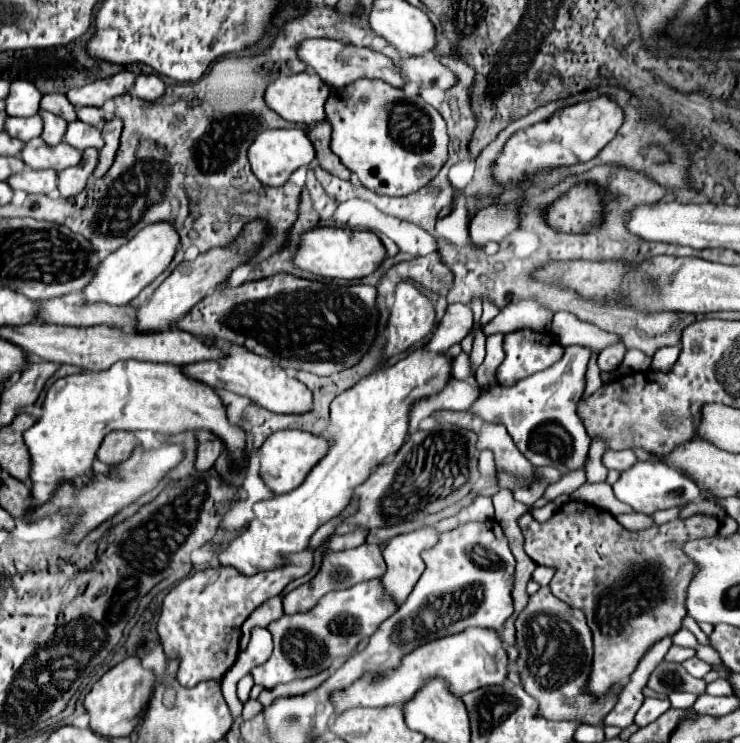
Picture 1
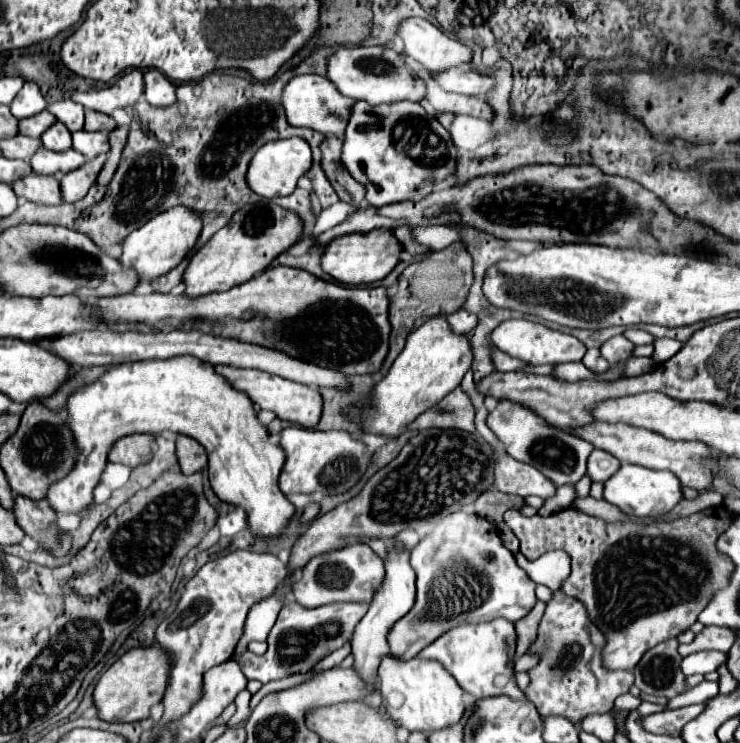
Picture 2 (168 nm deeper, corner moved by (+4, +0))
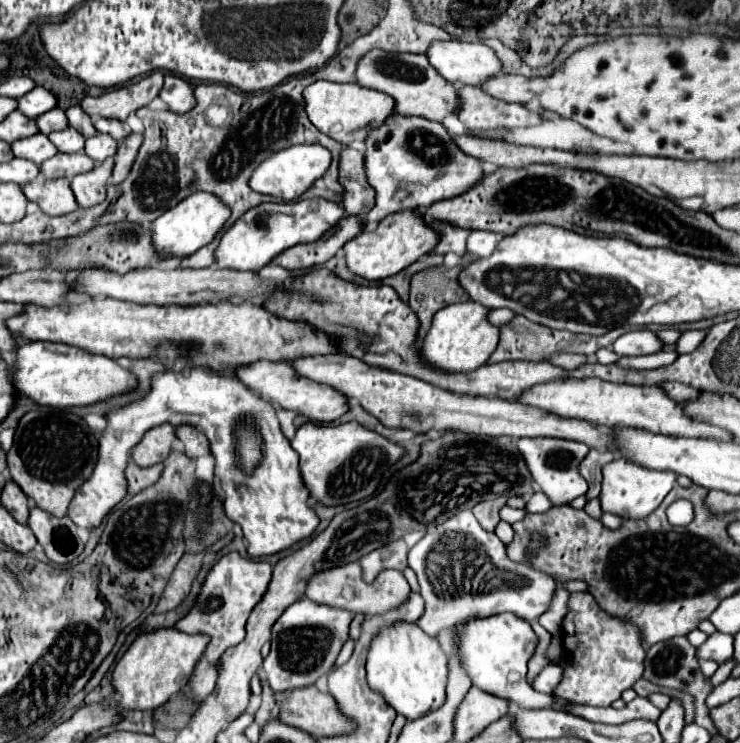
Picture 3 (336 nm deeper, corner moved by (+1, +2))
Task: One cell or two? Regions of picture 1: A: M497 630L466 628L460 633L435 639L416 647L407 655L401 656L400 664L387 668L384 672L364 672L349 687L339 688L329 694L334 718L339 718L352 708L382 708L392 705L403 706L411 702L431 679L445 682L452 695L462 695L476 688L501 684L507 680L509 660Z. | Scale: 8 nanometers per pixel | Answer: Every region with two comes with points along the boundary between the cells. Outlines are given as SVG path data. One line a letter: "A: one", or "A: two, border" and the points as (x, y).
A: one

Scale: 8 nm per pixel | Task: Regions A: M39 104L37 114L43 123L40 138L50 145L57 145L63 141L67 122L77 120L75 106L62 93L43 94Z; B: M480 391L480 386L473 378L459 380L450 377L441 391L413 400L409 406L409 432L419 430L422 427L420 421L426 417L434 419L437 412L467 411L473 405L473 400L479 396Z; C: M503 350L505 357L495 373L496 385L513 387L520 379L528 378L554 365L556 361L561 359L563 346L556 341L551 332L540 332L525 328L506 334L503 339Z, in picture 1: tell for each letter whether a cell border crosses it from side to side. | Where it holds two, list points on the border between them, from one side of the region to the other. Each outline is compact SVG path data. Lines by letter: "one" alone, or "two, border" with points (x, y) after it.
A: two, border (40, 108), (44, 108), (67, 121)
B: one
C: one

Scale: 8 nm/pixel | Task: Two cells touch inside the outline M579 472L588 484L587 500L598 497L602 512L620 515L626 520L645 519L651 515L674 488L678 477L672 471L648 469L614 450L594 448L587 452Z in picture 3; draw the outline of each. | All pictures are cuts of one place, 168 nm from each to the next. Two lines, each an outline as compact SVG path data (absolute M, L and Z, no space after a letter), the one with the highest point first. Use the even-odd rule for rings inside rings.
M590 448L587 452L579 468L584 481L587 481L588 484L587 500L598 497L601 494L603 466L614 461L616 454L616 451L610 449Z
M616 454L615 460L603 466L600 499L602 512L620 515L626 520L645 519L659 508L665 497L677 482L677 474L672 471L648 469L632 462L623 454Z

